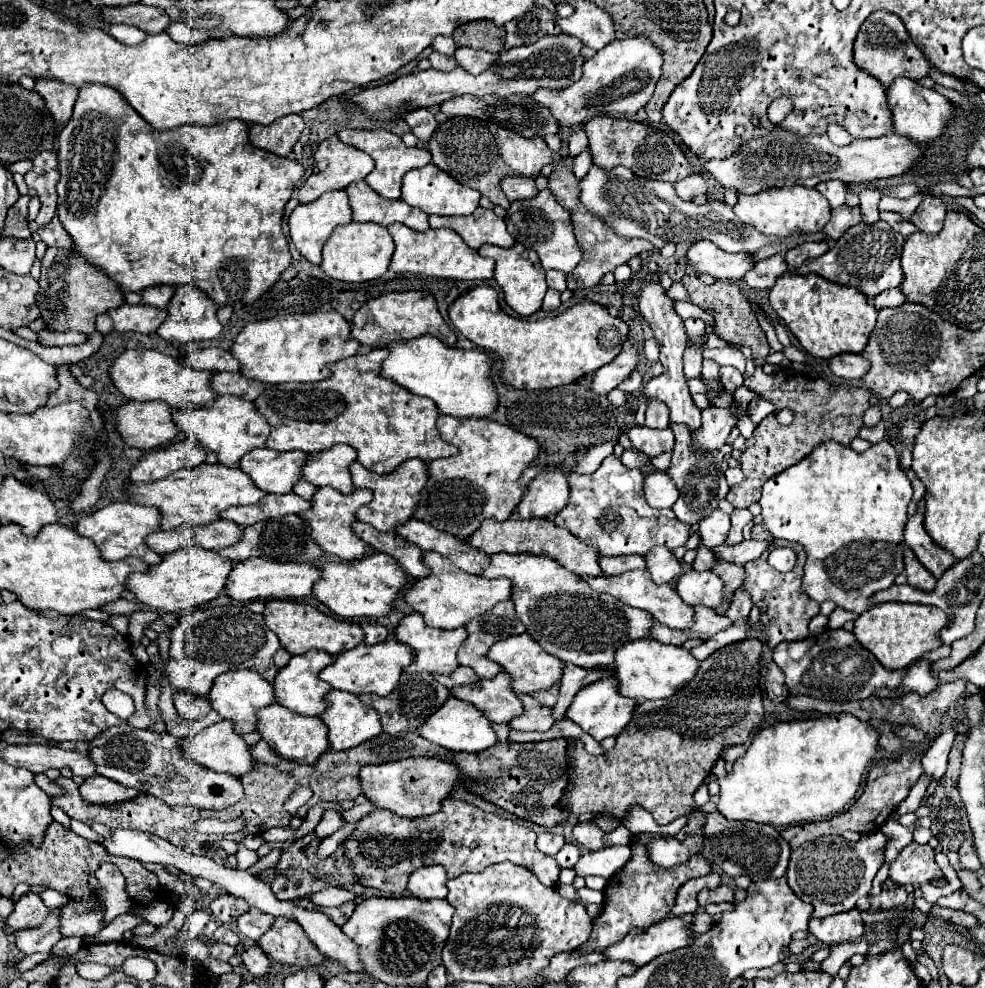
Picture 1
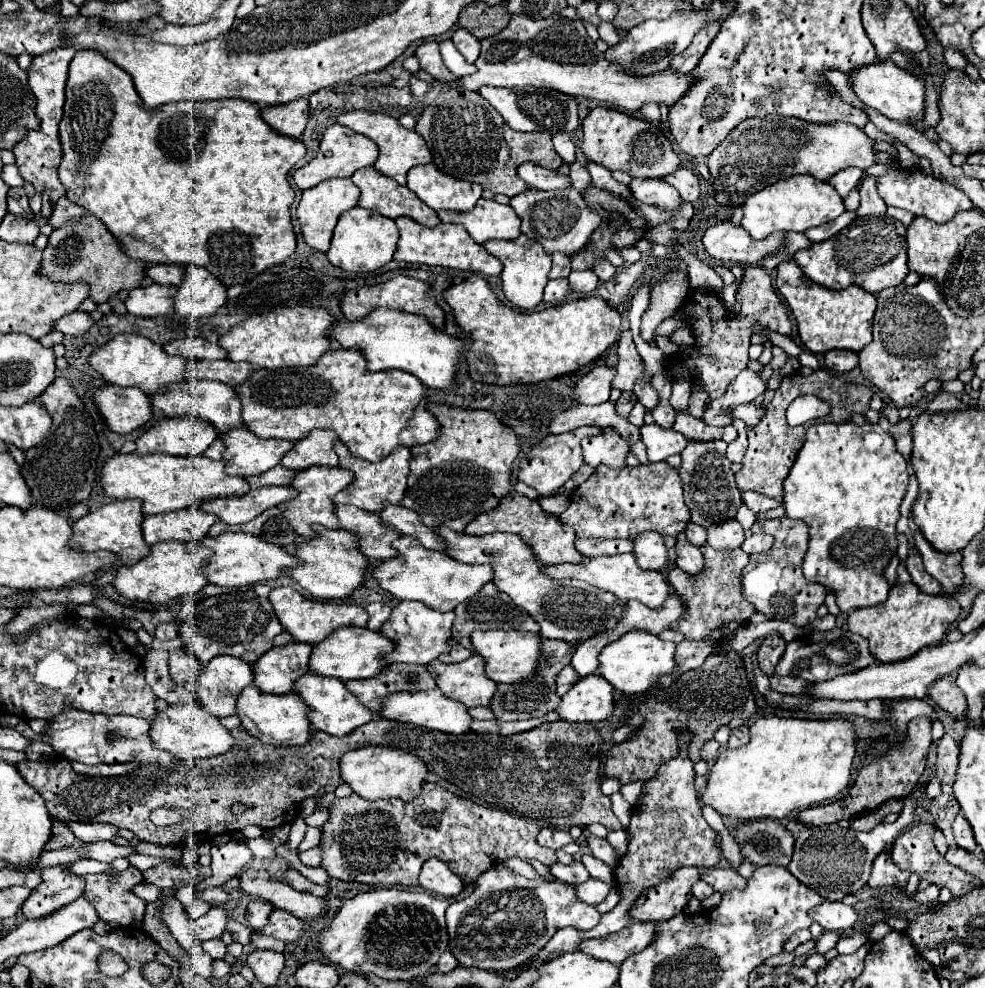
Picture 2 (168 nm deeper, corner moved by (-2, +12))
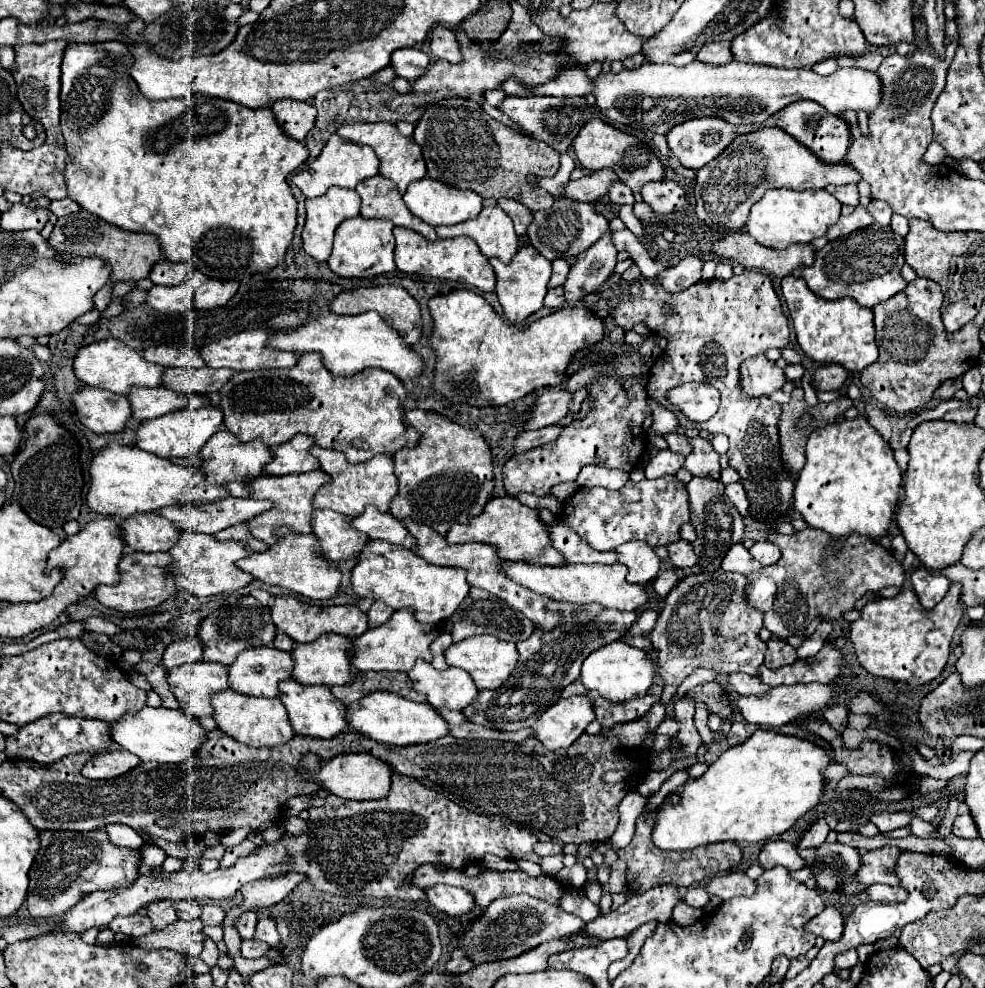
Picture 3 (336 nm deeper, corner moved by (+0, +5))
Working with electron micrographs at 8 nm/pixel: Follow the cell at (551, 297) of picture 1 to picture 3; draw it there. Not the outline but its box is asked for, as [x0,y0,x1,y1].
[545,287,567,309]

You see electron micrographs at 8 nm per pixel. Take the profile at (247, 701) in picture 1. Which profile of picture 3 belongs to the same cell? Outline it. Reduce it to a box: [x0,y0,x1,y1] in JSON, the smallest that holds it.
[167,661,229,717]

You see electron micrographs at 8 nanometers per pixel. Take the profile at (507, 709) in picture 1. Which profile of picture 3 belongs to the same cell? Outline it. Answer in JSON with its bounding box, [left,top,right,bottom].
[407,661,479,711]

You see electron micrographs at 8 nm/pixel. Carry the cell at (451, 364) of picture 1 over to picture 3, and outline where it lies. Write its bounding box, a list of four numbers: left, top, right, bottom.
[271,311,425,381]

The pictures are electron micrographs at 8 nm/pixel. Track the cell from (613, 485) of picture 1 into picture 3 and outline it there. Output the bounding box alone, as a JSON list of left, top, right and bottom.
[559,475,689,551]

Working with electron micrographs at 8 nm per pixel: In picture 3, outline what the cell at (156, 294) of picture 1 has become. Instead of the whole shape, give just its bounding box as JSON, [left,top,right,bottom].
[149,261,191,285]

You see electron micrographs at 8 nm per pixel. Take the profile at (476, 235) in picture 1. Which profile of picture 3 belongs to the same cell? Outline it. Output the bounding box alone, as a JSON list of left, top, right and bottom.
[437,207,519,263]

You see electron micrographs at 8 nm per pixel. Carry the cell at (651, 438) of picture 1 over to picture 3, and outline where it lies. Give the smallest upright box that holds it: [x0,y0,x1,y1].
[645,449,685,479]

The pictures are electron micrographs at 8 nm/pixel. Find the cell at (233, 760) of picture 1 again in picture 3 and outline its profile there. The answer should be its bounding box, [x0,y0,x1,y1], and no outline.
[111,707,207,763]

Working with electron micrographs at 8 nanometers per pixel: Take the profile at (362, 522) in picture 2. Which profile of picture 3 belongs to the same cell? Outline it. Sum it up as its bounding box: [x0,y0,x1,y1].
[313,509,371,561]

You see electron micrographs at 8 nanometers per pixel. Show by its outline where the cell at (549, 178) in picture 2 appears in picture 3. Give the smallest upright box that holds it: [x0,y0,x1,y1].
[563,171,617,203]

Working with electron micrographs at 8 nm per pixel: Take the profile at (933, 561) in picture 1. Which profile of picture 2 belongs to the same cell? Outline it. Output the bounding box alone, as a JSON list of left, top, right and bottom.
[915,532,963,594]

